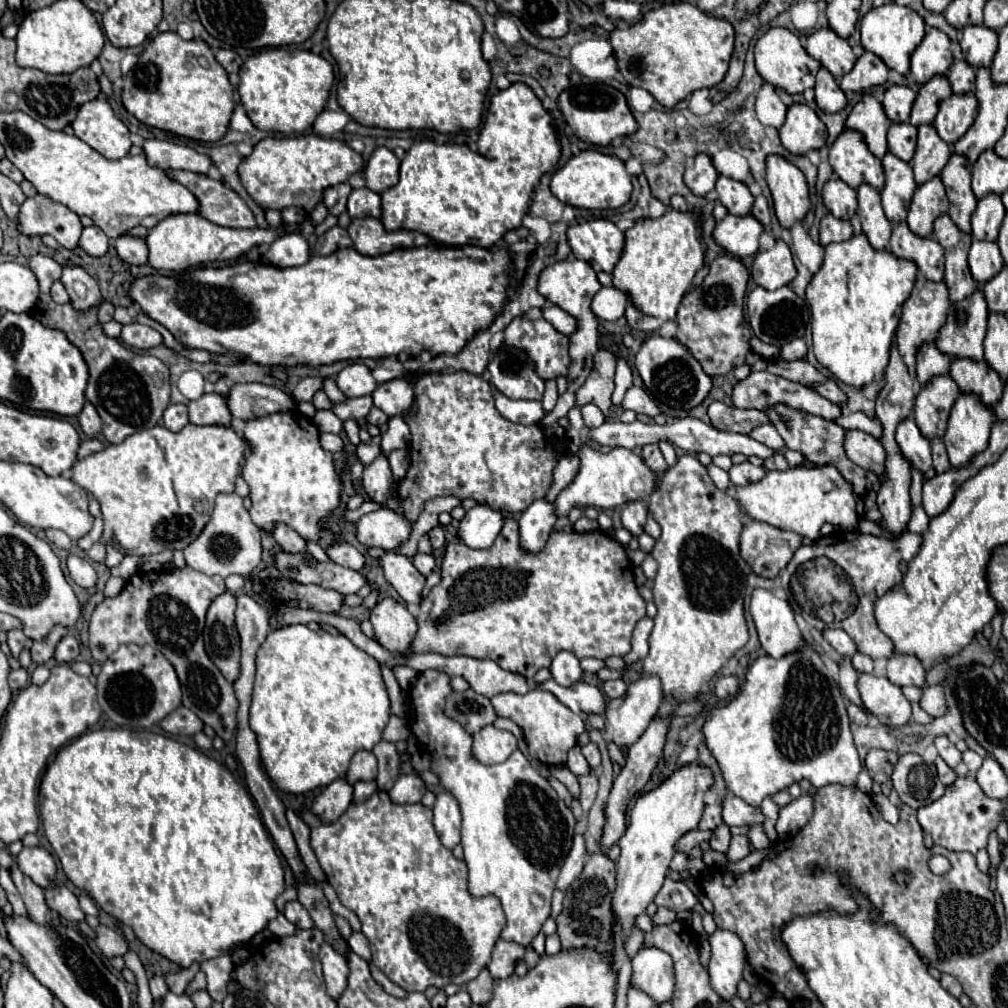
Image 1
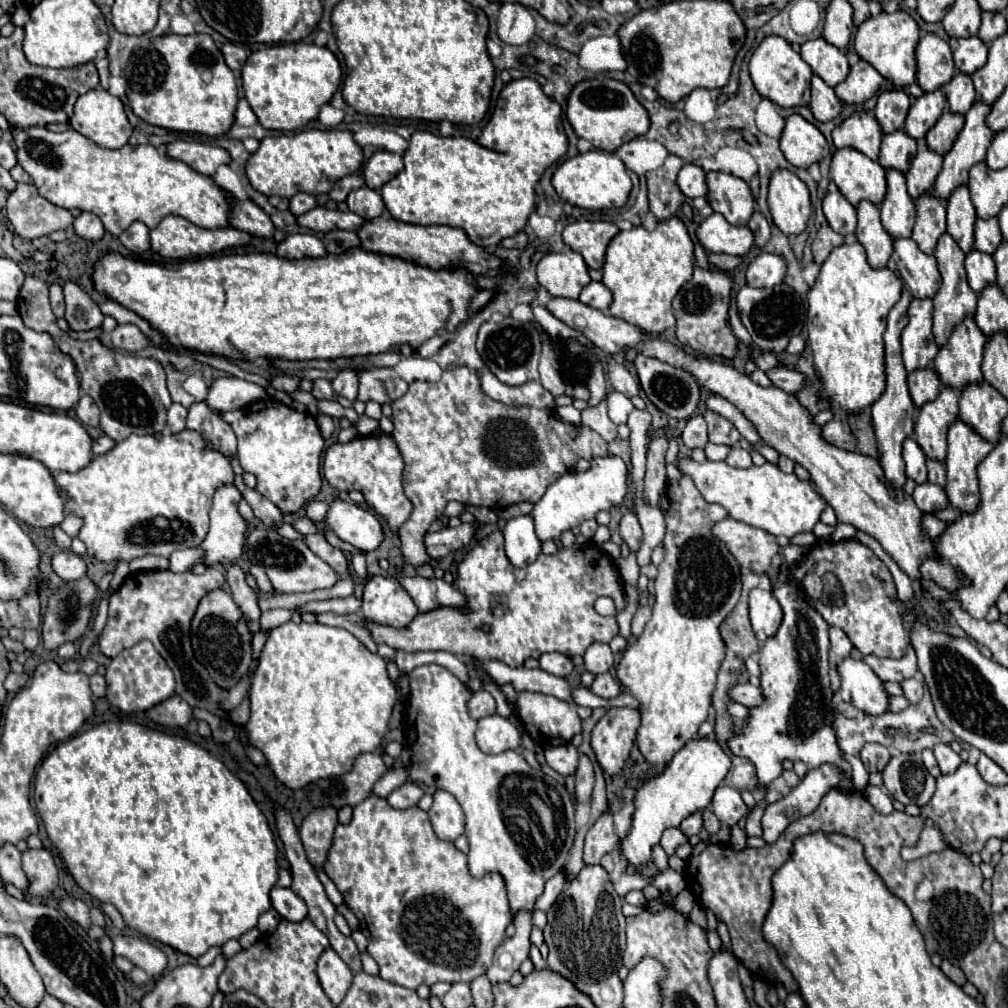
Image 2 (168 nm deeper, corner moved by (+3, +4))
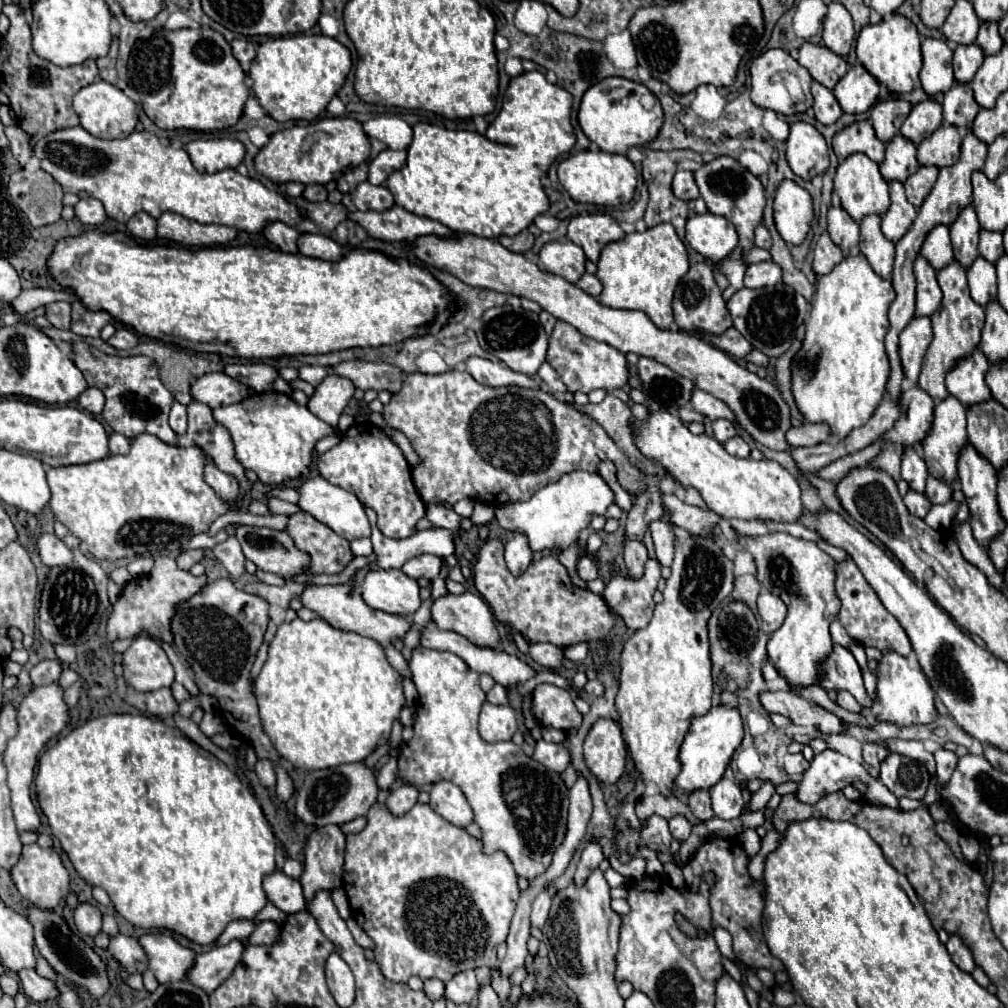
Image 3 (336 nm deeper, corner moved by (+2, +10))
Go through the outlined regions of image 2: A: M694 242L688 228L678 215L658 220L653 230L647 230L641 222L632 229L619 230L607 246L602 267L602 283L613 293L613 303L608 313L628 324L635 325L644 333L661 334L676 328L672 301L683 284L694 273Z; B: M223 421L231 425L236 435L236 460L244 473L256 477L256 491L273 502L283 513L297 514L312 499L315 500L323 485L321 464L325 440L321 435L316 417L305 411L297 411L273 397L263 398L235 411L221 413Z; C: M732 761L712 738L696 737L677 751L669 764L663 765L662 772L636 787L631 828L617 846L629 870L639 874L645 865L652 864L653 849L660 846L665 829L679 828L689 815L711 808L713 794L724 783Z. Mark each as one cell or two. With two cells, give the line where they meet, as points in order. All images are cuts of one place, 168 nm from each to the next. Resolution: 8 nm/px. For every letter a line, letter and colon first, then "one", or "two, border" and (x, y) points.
A: one
B: one
C: one

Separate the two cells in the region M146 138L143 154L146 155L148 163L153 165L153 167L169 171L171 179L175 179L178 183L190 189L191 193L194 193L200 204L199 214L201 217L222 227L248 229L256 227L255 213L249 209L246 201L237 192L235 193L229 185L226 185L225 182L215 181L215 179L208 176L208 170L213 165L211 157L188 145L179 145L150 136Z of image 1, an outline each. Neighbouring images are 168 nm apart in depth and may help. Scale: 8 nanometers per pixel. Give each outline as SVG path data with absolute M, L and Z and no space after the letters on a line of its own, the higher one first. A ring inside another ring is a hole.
M150 136L146 138L143 154L146 155L148 163L153 167L167 171L184 170L207 175L213 165L211 157L188 145L179 145Z
M184 170L169 171L171 179L190 189L198 199L199 214L215 225L229 228L256 227L256 218L246 201L225 182Z

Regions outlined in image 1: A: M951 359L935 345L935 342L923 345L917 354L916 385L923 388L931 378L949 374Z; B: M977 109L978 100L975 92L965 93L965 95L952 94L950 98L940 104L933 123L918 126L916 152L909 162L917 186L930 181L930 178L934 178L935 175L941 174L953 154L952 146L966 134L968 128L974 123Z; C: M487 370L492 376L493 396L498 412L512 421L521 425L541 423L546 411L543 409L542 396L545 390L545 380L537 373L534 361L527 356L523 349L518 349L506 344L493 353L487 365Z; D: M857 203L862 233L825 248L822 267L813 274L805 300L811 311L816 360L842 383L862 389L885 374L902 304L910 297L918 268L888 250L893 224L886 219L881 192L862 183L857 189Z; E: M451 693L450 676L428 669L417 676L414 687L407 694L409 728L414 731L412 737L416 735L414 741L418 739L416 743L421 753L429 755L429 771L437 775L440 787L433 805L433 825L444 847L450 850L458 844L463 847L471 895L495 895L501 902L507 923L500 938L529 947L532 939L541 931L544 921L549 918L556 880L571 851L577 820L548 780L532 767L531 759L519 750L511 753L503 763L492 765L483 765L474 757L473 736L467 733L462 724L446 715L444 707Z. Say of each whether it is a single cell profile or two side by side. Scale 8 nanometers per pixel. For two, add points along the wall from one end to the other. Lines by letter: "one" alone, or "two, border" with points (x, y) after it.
A: one
B: two, border (931, 124), (937, 134), (951, 147)
C: two, border (493, 388), (512, 398), (540, 400)
D: two, border (862, 231), (867, 240), (876, 249), (887, 249)
E: two, border (440, 789), (445, 789), (459, 806), (461, 814), (461, 843)

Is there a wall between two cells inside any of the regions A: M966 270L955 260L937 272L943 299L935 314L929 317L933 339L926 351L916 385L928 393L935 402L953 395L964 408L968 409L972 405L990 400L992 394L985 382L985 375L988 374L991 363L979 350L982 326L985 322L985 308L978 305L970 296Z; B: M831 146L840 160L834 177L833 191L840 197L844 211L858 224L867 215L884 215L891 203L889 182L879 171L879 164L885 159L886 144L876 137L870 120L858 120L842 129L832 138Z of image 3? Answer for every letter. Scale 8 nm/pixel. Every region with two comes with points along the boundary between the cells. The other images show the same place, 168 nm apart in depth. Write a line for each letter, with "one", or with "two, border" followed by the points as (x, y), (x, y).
A: two, border (978, 348), (962, 358), (945, 375), (944, 384), (949, 394)
B: two, border (840, 161), (854, 152), (863, 152), (878, 164)

